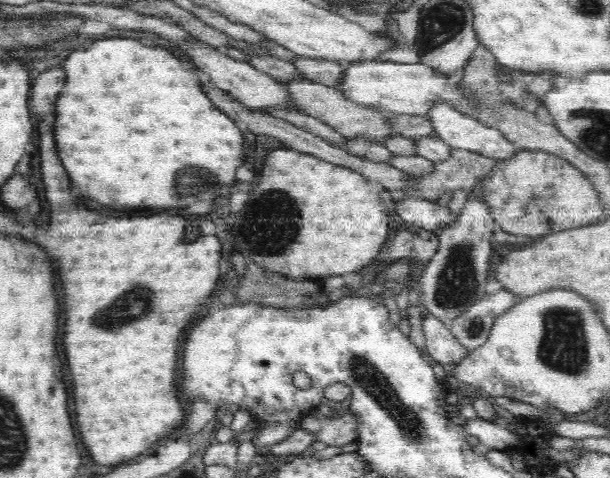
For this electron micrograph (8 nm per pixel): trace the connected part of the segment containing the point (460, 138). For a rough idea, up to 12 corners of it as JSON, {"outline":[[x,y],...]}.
{"outline":[[448,103],[427,117],[456,151],[497,162],[521,151],[499,129]]}

